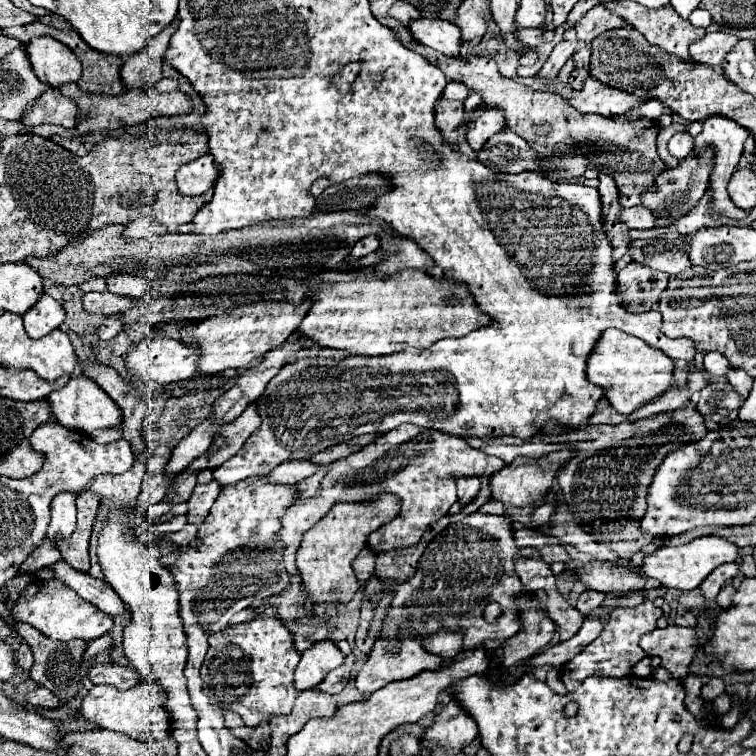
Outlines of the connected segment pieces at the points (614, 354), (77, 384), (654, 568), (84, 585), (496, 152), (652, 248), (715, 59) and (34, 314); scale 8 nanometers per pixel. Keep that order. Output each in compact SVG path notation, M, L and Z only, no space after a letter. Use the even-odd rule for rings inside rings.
M610 328L602 332L594 350L590 352L586 376L592 384L604 390L604 398L620 414L628 416L638 406L656 400L672 386L672 360L664 352L642 342L640 338L624 334L616 328Z
M74 374L66 386L54 390L48 398L50 404L50 412L56 418L58 424L70 428L70 430L82 430L86 434L98 430L98 428L116 428L122 422L122 414L120 408L114 406L114 402L104 394L104 390L90 378L86 378L86 374Z
M702 536L702 538L696 538L684 546L664 546L652 554L646 554L640 570L642 570L642 576L656 578L666 588L694 590L702 584L702 580L714 568L718 568L726 562L736 562L736 558L738 558L738 546L734 546L732 542L728 542L724 538L716 538L716 536Z
M64 560L48 566L54 572L54 578L62 580L66 586L70 586L72 590L76 590L84 600L92 602L94 606L98 606L102 612L116 616L122 614L126 608L122 604L122 600L118 598L118 594L102 580L84 574L84 572L76 572L72 566L68 566Z
M498 132L486 140L478 152L478 160L494 172L530 172L538 170L536 152L514 132Z
M668 232L664 238L652 238L652 240L632 240L632 260L644 266L650 266L654 270L666 272L666 274L680 274L688 270L692 264L682 250L688 246L688 236L682 238L678 232Z
M712 32L700 38L698 42L690 44L690 60L698 64L708 64L714 68L720 68L724 62L724 56L732 46L738 42L734 34L728 32Z
M42 294L38 298L38 302L30 310L26 310L22 314L22 318L24 318L24 330L26 330L26 334L30 338L38 340L38 338L46 336L48 332L56 330L64 322L64 316L66 314L62 310L62 304L56 302L50 296Z

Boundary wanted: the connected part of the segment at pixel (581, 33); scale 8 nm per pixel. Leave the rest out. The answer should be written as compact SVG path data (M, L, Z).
M594 6L592 10L588 10L576 24L576 36L582 40L582 42L590 42L594 40L598 34L606 32L606 30L612 30L612 28L622 28L622 26L628 26L624 18L616 16L614 12L606 10L604 6Z

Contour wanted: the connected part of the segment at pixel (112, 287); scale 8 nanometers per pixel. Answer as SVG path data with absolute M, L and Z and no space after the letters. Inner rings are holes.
M128 274L110 276L106 282L108 282L108 292L118 294L118 296L130 296L134 300L142 298L146 292L146 286L148 286L146 278L136 278L136 276L128 276Z

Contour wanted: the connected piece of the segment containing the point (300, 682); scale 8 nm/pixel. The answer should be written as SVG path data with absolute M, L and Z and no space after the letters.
M330 640L318 642L312 648L304 650L294 674L296 690L302 692L302 690L318 686L326 678L326 674L338 668L342 662L344 662L344 654Z

